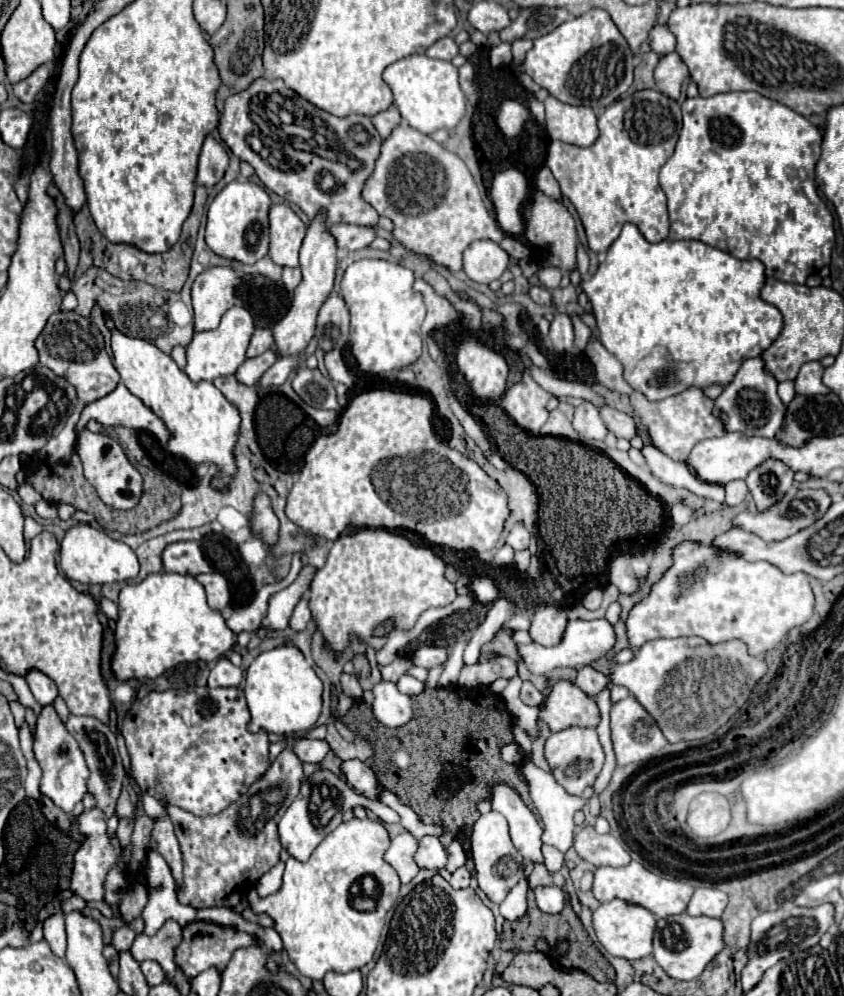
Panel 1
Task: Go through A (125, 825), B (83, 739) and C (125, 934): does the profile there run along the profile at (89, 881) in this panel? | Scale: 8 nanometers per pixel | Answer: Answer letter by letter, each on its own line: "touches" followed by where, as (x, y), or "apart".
A: touches (118, 842)
B: touches (101, 812)
C: apart

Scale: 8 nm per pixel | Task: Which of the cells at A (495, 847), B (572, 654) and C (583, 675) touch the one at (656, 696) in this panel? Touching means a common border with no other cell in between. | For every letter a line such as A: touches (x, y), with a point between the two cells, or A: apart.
A: apart
B: touches (597, 659)
C: touches (599, 672)

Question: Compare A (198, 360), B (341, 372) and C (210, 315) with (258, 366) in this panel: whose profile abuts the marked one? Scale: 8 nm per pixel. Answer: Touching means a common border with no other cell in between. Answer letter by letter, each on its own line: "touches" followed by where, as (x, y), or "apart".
A: touches (239, 365)
B: apart
C: apart

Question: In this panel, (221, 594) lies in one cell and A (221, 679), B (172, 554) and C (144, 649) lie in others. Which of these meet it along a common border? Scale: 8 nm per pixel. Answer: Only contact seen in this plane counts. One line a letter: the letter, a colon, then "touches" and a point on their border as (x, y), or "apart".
A: apart
B: touches (204, 573)
C: touches (206, 596)

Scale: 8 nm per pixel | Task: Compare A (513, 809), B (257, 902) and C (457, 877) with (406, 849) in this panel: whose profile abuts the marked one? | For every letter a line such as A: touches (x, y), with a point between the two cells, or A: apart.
A: apart
B: touches (389, 862)
C: apart

